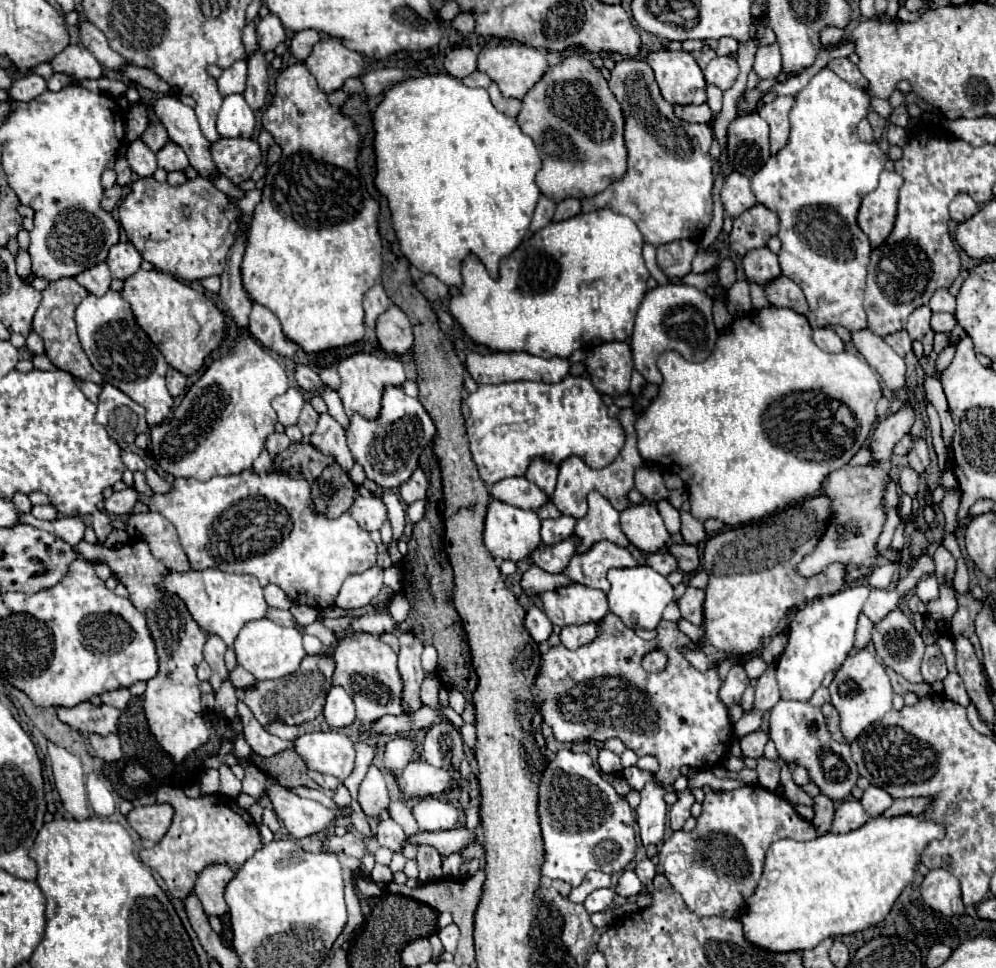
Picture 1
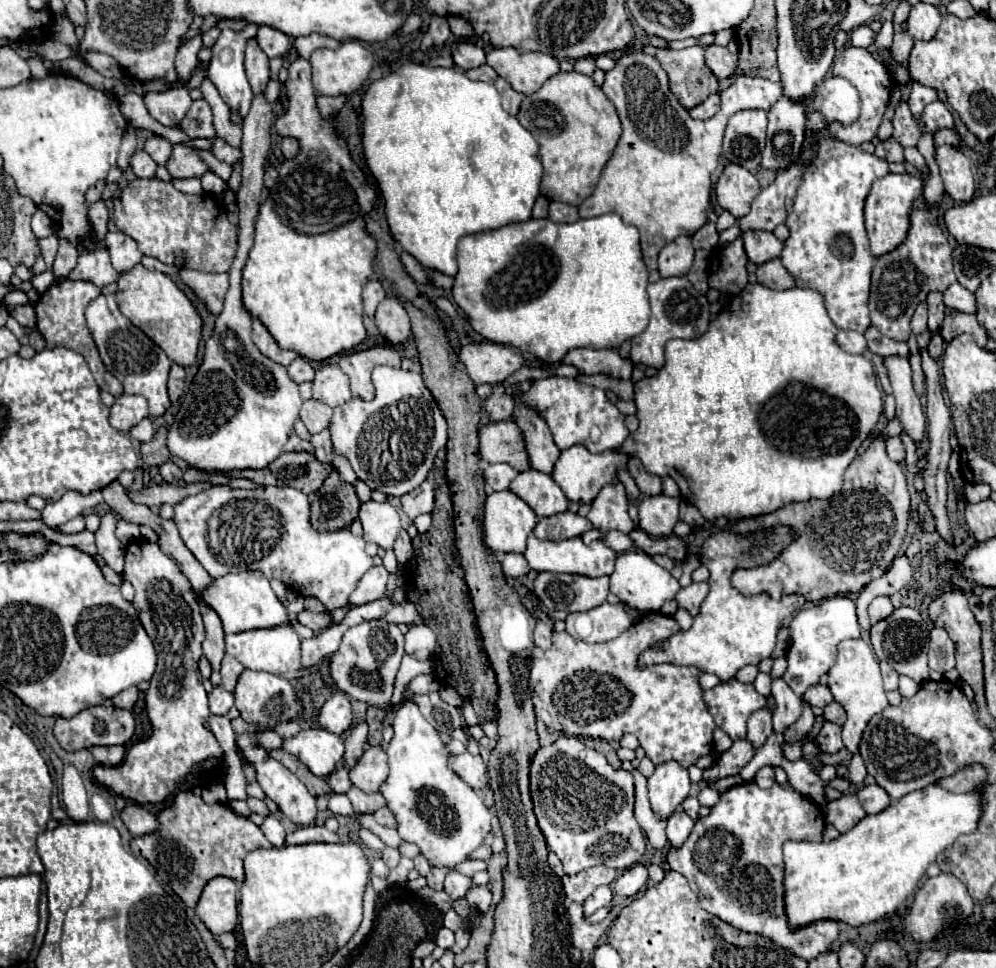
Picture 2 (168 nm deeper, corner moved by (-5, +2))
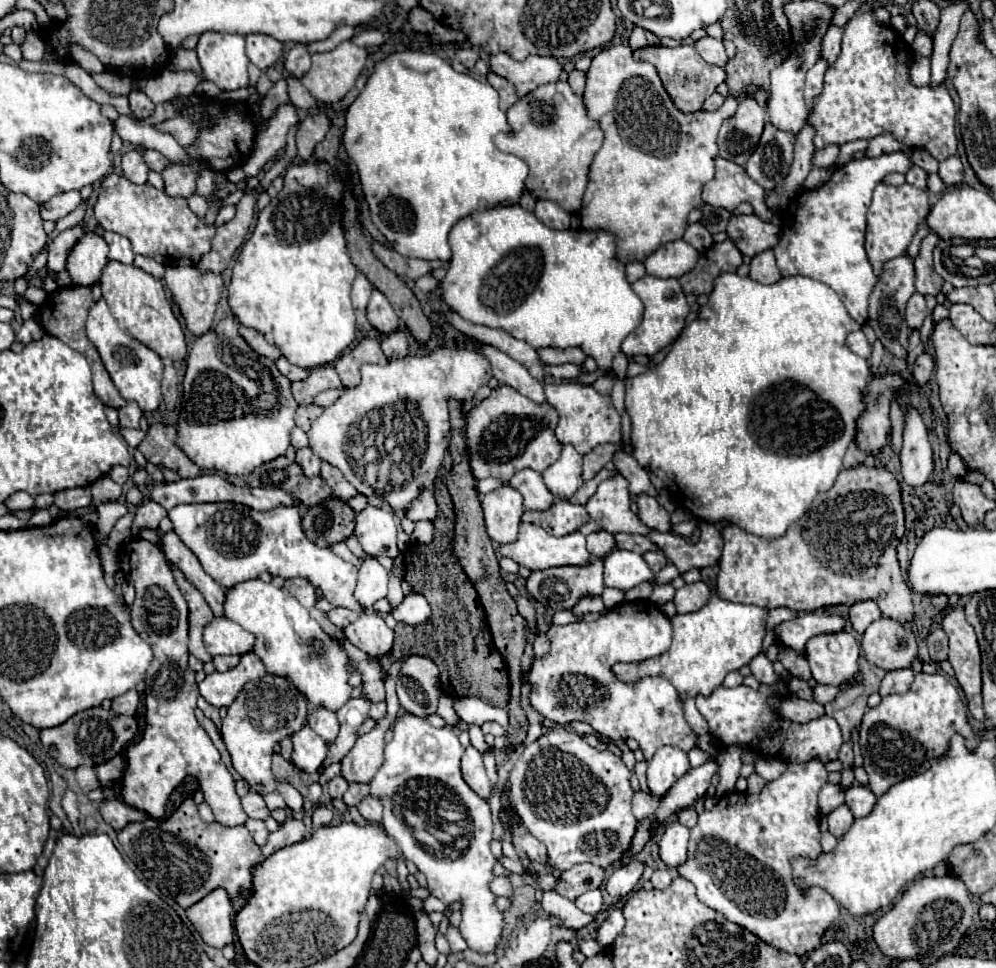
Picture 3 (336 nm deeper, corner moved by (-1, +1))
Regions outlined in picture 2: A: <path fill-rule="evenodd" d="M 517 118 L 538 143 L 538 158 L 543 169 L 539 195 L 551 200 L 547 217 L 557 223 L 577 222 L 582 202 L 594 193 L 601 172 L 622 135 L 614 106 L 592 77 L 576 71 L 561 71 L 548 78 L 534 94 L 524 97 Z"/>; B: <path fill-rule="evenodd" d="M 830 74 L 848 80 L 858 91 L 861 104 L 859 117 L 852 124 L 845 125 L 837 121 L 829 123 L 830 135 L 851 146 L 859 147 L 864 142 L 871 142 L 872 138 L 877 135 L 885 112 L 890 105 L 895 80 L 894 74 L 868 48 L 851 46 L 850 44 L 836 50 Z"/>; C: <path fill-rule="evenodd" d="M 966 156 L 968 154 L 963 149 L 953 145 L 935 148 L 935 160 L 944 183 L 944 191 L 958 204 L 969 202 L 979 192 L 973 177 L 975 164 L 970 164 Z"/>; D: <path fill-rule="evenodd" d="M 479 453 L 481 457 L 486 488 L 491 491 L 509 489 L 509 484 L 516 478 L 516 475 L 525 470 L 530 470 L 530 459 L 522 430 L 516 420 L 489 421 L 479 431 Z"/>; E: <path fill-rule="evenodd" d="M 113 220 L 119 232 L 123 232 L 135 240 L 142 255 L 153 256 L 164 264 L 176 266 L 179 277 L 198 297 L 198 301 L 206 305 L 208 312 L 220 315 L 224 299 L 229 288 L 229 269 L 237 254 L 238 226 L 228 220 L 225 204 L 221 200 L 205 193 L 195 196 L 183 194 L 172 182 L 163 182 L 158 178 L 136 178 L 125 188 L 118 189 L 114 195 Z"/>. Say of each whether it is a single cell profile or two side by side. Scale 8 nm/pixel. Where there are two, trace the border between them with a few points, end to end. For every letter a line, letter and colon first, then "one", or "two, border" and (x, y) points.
A: two, border (551, 201), (564, 201), (579, 208)
B: one
C: one
D: two, border (484, 464), (487, 462), (505, 462), (518, 473)
E: two, border (179, 269), (189, 267), (200, 271), (226, 273)

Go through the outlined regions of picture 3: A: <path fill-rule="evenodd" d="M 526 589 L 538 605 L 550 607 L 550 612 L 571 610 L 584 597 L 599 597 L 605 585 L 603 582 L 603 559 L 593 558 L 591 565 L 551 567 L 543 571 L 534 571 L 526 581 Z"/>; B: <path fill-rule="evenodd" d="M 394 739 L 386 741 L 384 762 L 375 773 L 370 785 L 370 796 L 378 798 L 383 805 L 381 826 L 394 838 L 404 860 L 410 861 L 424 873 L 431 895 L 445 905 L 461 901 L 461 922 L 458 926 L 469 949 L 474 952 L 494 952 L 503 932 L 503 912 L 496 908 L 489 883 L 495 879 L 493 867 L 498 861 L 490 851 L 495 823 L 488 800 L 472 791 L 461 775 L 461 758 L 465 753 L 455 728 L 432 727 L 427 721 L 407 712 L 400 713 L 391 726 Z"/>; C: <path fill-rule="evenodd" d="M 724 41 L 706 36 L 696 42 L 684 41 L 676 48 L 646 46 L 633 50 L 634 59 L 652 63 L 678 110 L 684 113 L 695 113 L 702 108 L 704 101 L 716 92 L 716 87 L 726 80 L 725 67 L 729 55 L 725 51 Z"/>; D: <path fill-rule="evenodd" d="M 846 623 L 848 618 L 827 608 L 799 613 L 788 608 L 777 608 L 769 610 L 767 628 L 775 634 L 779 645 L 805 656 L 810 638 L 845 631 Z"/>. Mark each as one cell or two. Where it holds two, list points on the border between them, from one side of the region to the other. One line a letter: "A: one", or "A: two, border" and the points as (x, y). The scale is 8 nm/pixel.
A: one
B: one
C: two, border (693, 42), (693, 47), (704, 60), (724, 68)
D: two, border (797, 613), (793, 618), (782, 622), (774, 630), (775, 633)

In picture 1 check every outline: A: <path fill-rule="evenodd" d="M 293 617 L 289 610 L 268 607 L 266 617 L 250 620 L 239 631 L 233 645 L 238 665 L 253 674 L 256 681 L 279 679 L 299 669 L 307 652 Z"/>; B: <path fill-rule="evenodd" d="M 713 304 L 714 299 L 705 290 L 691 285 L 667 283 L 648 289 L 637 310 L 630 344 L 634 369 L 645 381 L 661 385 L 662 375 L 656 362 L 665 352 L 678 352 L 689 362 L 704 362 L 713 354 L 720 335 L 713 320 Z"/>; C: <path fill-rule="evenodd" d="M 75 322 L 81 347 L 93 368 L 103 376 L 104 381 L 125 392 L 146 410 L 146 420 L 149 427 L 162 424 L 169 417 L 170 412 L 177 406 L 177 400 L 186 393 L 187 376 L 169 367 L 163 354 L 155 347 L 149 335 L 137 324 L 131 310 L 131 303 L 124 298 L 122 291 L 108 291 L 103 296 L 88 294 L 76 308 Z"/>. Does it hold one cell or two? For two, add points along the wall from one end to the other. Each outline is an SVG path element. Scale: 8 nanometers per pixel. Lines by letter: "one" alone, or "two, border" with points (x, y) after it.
A: two, border (265, 617), (286, 626), (296, 626)
B: one
C: two, border (169, 367), (165, 373), (165, 385), (168, 392), (176, 400)

